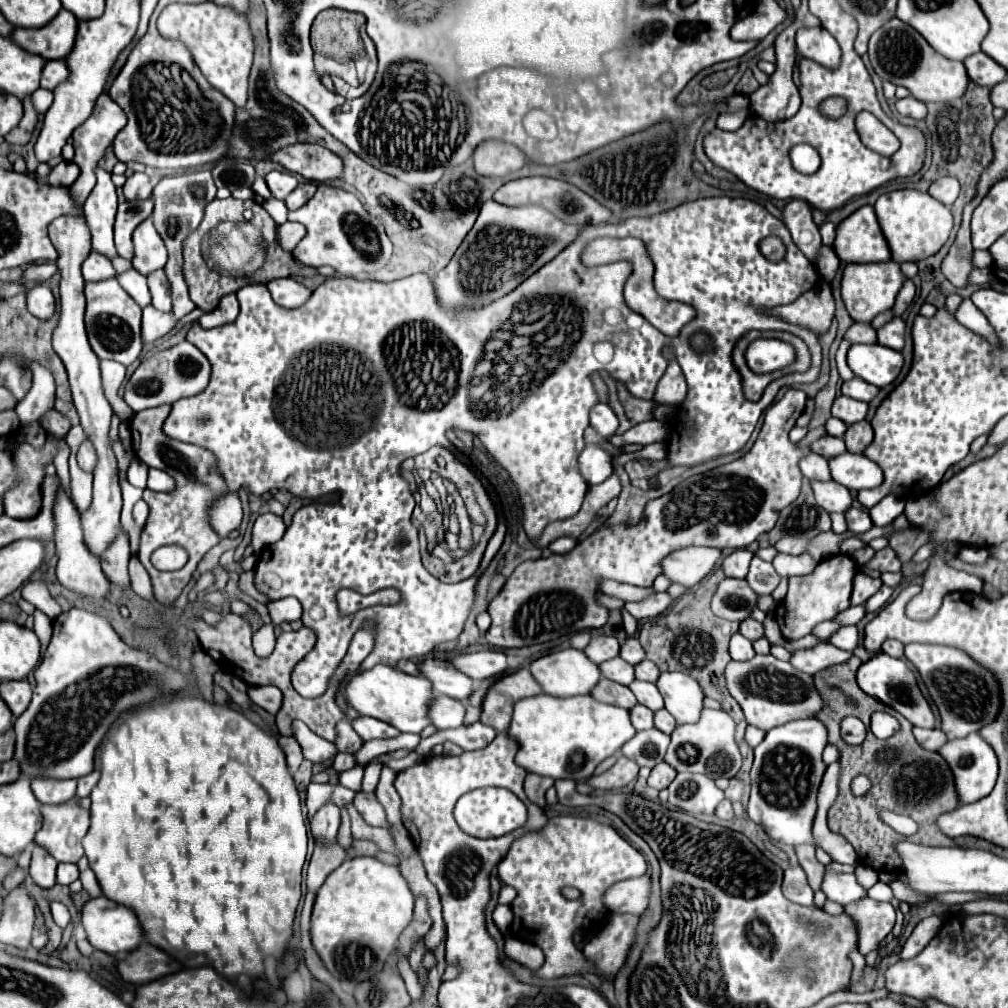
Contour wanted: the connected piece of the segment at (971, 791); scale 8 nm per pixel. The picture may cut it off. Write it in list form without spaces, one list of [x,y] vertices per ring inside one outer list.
[[[971,733],[965,739],[947,741],[947,745],[939,749],[939,753],[945,757],[945,761],[949,761],[949,767],[953,769],[957,781],[957,793],[961,793],[961,803],[973,803],[991,793],[997,781],[999,761],[993,747],[983,737],[979,737],[979,733]]]

